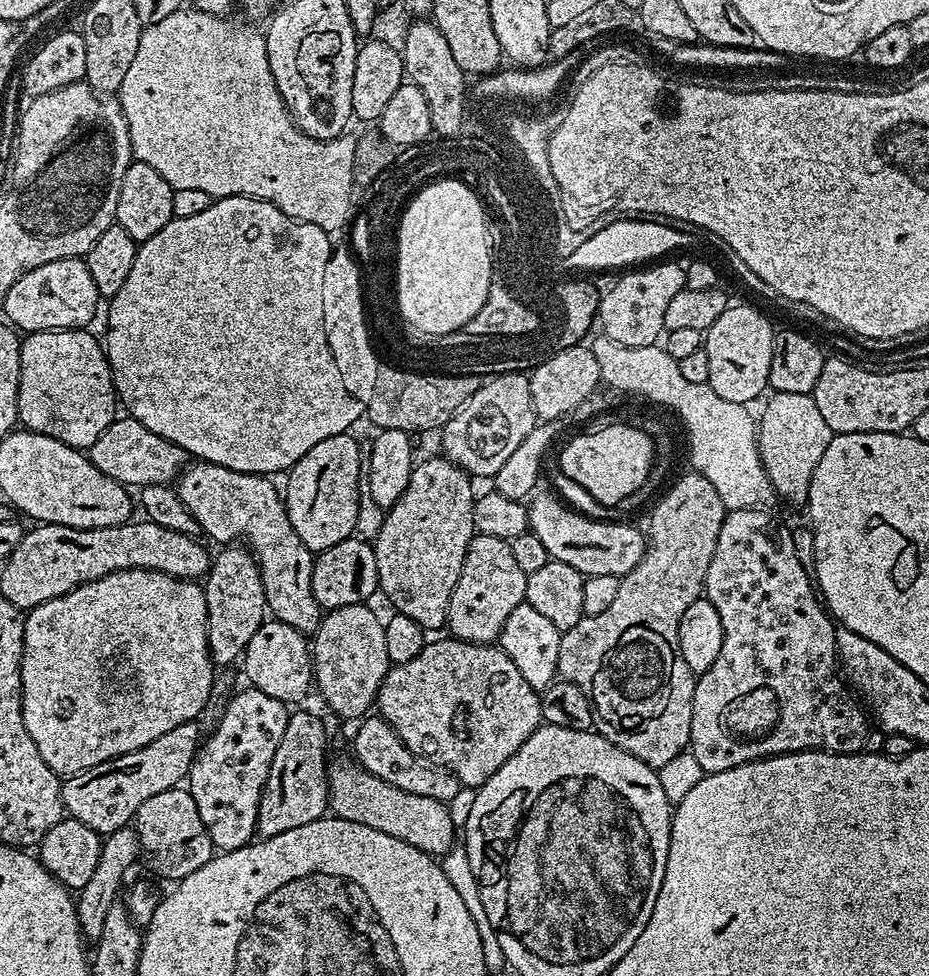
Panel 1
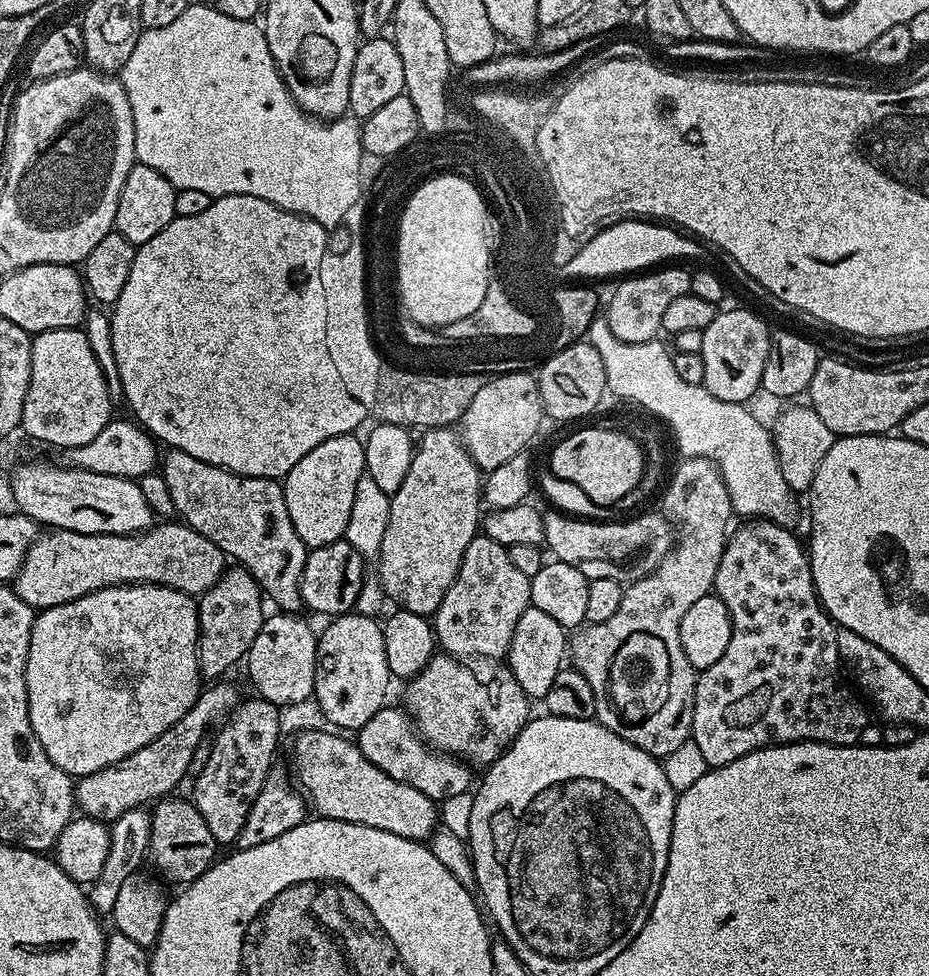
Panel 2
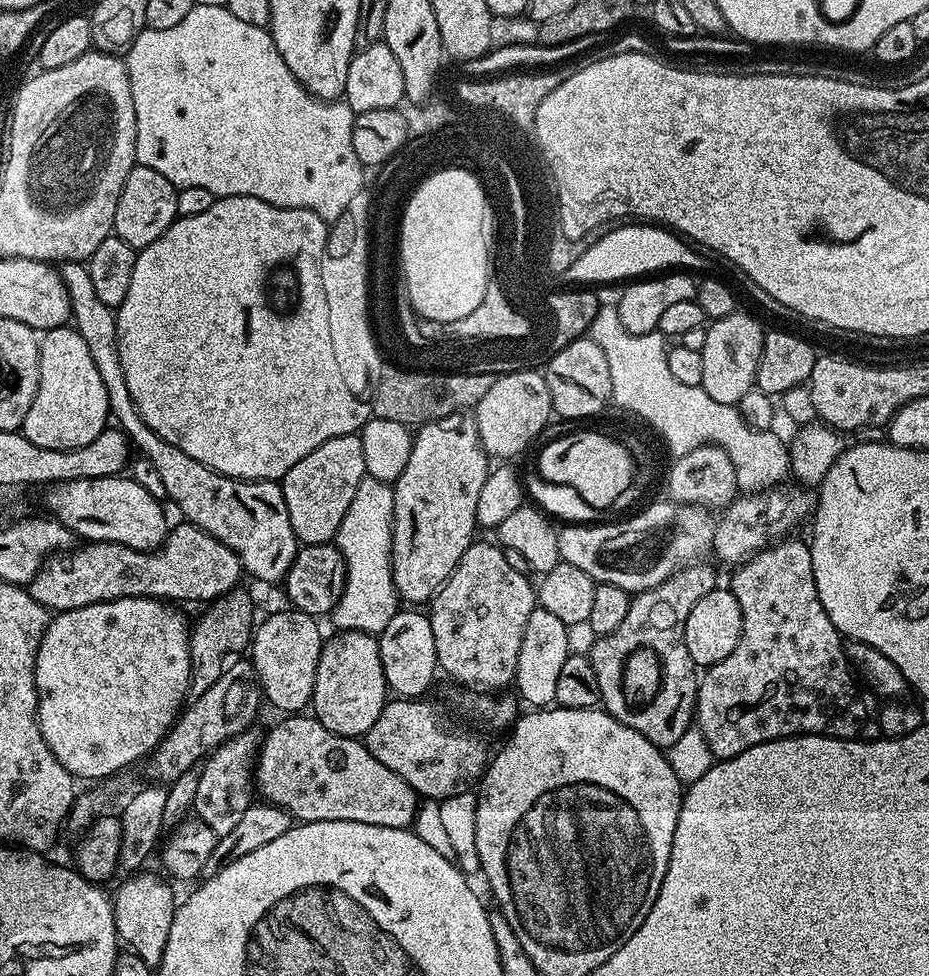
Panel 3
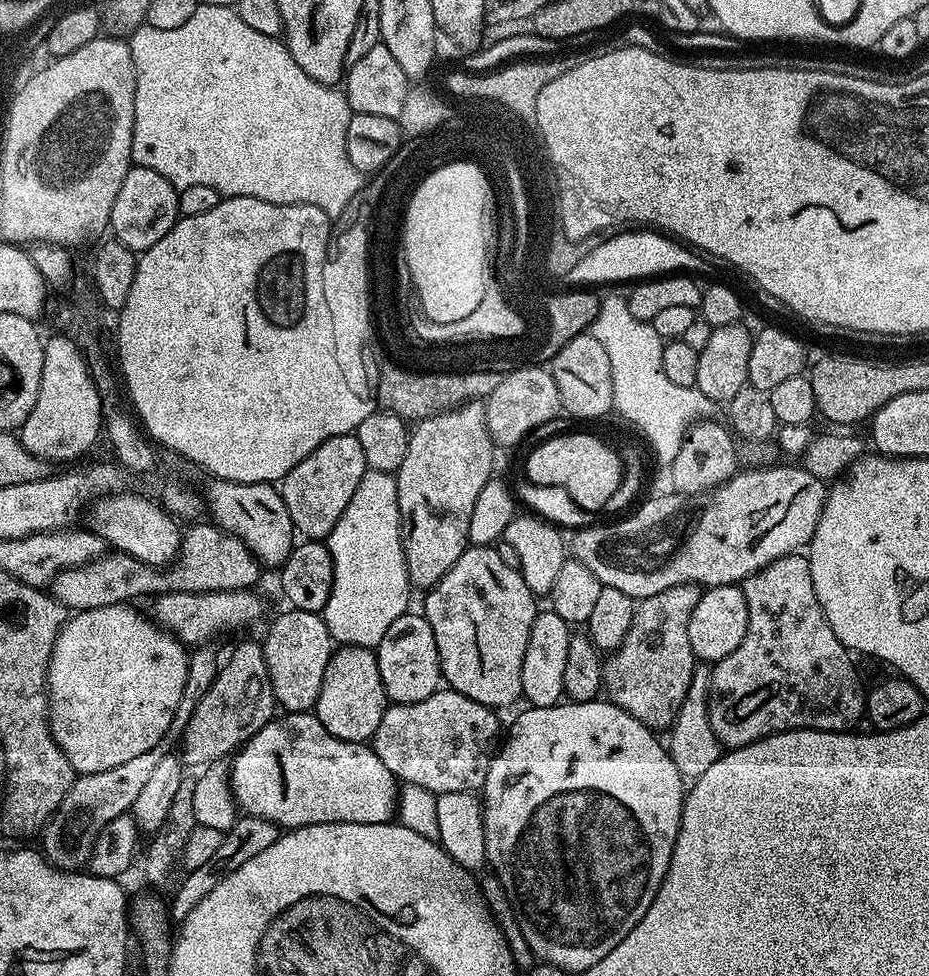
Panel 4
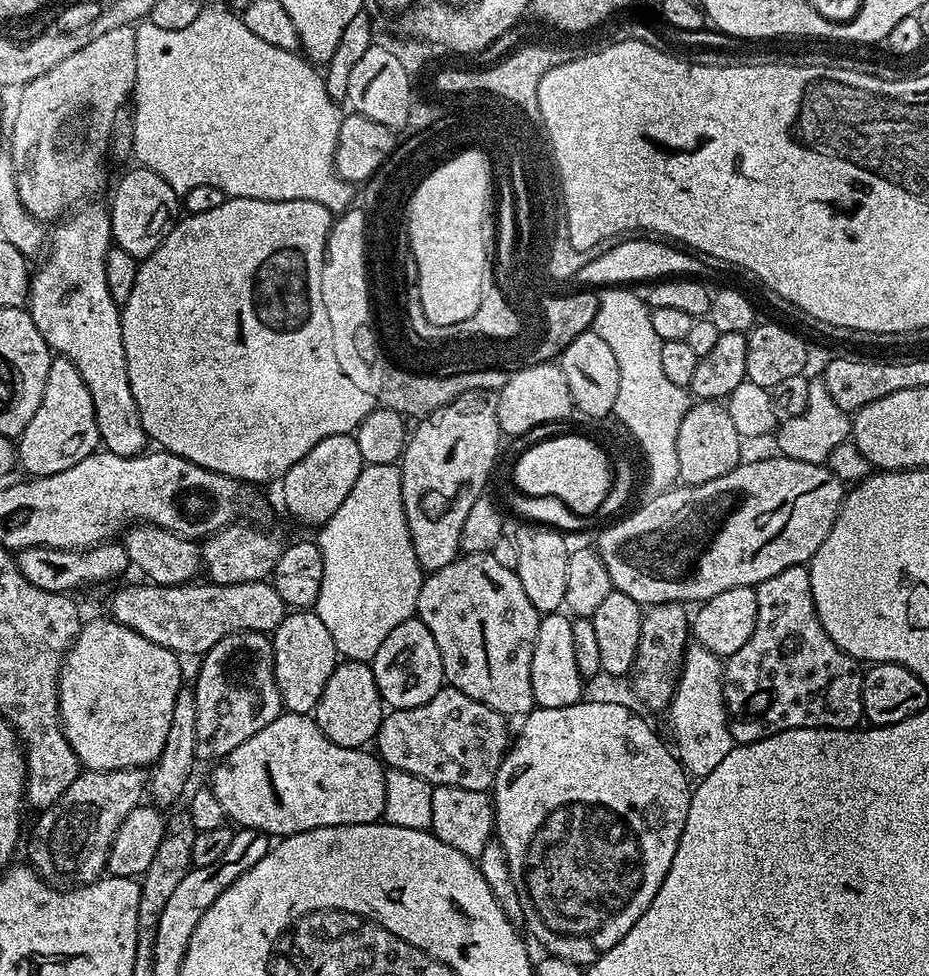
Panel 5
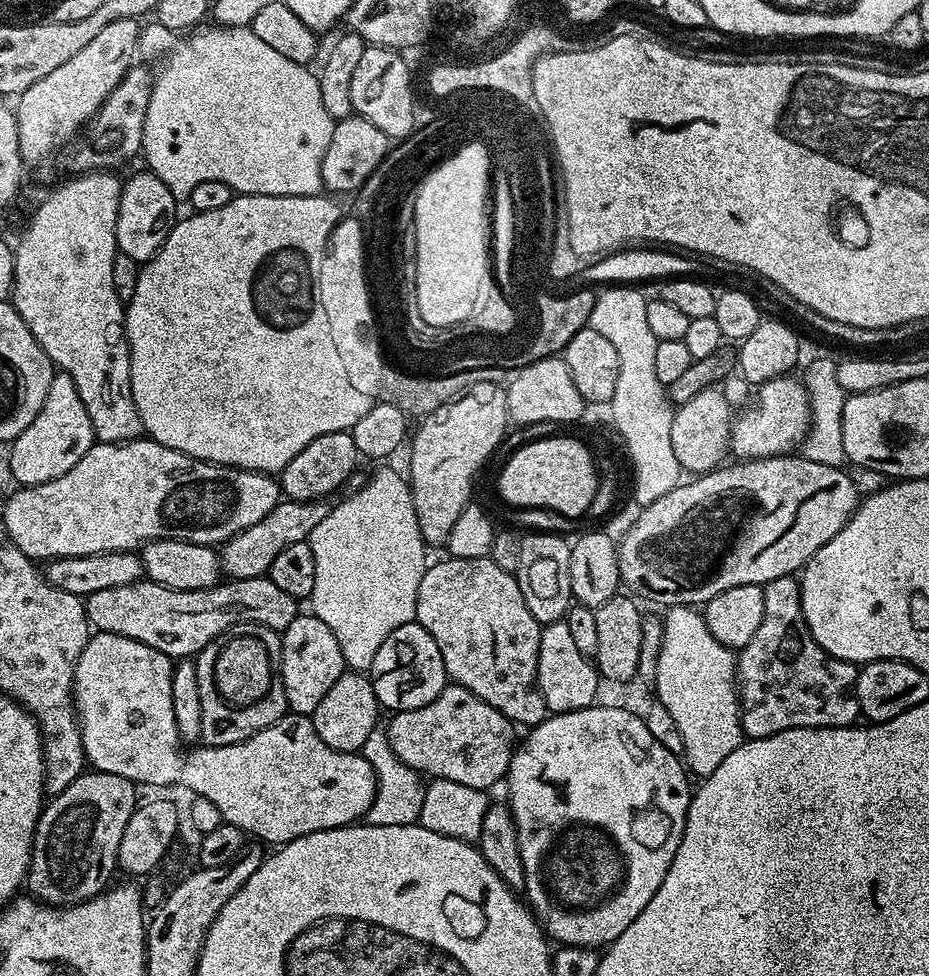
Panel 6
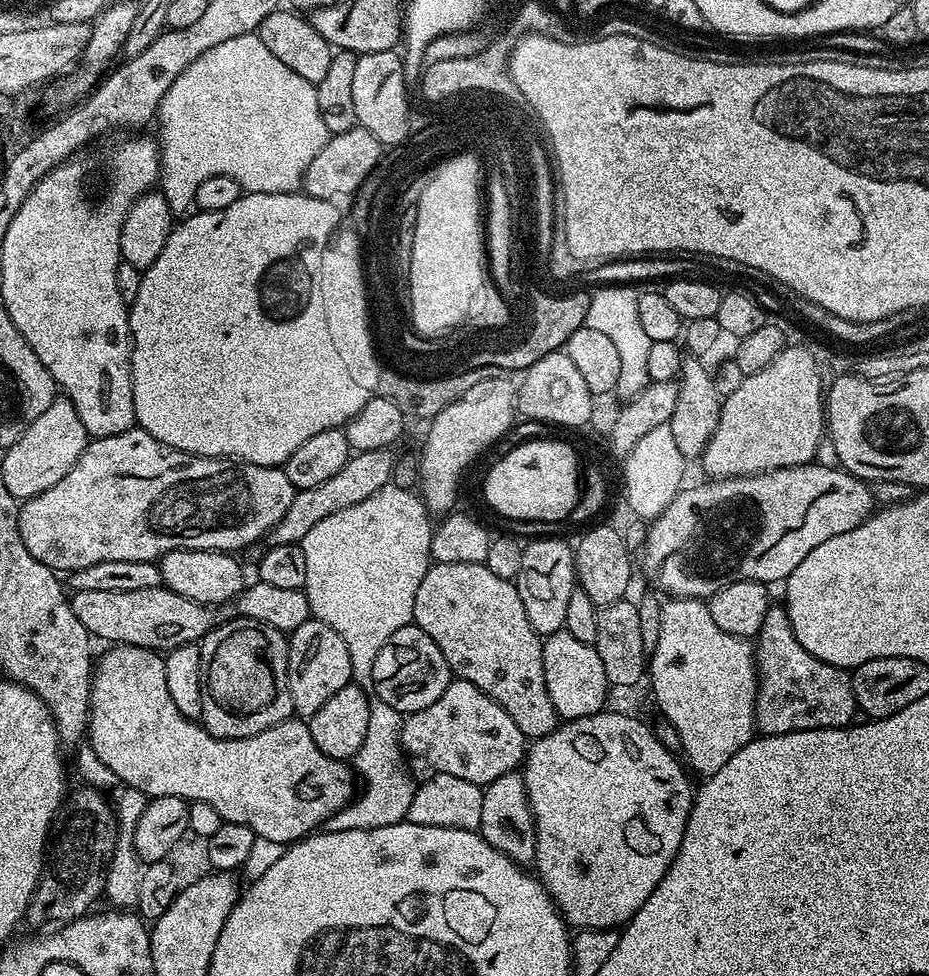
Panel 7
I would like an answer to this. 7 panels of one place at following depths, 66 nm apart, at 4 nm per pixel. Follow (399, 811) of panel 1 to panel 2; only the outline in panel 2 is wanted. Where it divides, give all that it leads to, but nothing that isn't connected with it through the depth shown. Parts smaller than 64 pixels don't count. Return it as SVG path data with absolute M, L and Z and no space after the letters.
M327 731L302 733L296 740L296 750L292 756L296 766L295 783L302 789L311 811L326 820L374 826L374 830L386 830L386 834L398 834L398 838L427 841L438 827L437 801L426 798L422 790L414 790L414 786L406 786L406 782L398 782L398 778L390 778L390 774L378 770L378 766L374 766L374 762L370 762L351 739L343 740L340 737L343 735Z

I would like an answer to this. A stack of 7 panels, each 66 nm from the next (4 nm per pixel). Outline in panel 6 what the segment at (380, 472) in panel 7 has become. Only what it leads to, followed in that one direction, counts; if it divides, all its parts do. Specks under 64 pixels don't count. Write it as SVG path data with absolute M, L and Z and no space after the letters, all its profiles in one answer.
M281 499L262 522L254 522L246 530L234 534L229 540L224 541L219 549L220 571L228 580L245 580L246 578L258 578L270 570L274 558L286 550L286 546L294 546L294 542L307 540L309 534L326 518L330 510L330 504L327 499L318 500L290 500Z

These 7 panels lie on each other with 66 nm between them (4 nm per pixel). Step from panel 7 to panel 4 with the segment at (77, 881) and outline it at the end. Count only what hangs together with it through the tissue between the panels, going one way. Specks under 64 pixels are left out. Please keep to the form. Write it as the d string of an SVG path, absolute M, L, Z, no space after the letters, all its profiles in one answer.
M161 743L146 750L146 754L137 754L135 758L122 762L122 766L114 766L114 770L98 770L94 774L77 775L66 798L62 798L58 810L44 825L44 859L52 867L61 868L64 872L87 869L88 860L94 850L94 842L98 842L98 834L102 834L102 830L110 826L114 818L131 813L138 793L144 789L152 771L157 768L158 762L162 762L165 755L166 748Z

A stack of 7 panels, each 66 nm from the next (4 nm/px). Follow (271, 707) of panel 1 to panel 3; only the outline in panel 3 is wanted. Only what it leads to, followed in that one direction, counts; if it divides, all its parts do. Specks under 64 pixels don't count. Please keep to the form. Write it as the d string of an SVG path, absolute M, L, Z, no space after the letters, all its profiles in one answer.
M256 730L240 732L222 746L212 751L212 755L203 761L202 778L194 797L195 819L206 822L216 837L230 834L242 814L254 803L254 769L262 743L261 733Z

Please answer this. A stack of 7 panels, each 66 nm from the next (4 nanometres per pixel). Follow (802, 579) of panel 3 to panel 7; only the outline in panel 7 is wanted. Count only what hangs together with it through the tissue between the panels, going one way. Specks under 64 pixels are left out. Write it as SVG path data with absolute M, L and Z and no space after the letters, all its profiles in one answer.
M769 607L760 627L760 635L755 637L756 653L756 726L763 735L786 734L811 728L847 728L857 719L858 709L854 698L852 672L814 658L794 636L787 607Z

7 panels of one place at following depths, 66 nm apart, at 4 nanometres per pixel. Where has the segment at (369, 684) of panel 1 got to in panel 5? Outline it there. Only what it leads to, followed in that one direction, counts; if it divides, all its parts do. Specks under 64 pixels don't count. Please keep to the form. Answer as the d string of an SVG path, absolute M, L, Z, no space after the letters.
M341 659L334 674L330 674L330 682L326 682L326 690L322 690L322 698L316 703L316 725L328 735L330 742L338 742L338 746L364 748L375 741L385 715L386 705L380 698L378 682L374 682L371 663Z

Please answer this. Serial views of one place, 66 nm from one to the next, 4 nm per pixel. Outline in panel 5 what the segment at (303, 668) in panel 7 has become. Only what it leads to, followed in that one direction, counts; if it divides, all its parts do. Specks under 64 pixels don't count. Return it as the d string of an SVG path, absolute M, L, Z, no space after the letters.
M292 610L270 636L274 650L274 678L278 682L281 705L290 712L315 713L316 703L330 682L338 663L338 653L330 630L312 610Z

